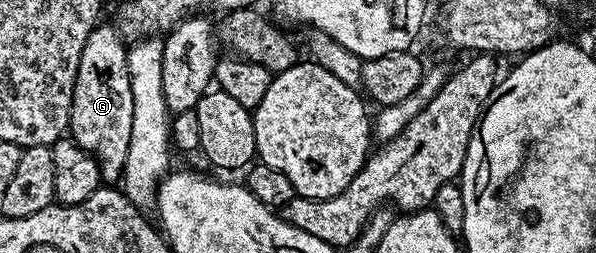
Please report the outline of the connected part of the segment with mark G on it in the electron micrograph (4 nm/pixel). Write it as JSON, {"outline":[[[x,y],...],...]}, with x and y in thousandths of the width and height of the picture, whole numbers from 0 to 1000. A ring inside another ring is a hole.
{"outline":[[[163,95],[144,154],[144,186],[131,249],[131,296],[121,324],[121,451],[114,486],[119,553],[126,557],[131,581],[153,605],[164,644],[169,719],[195,723],[208,696],[211,597],[218,597],[218,498],[225,490],[225,360],[218,360],[216,182],[193,95],[174,95]]]}

